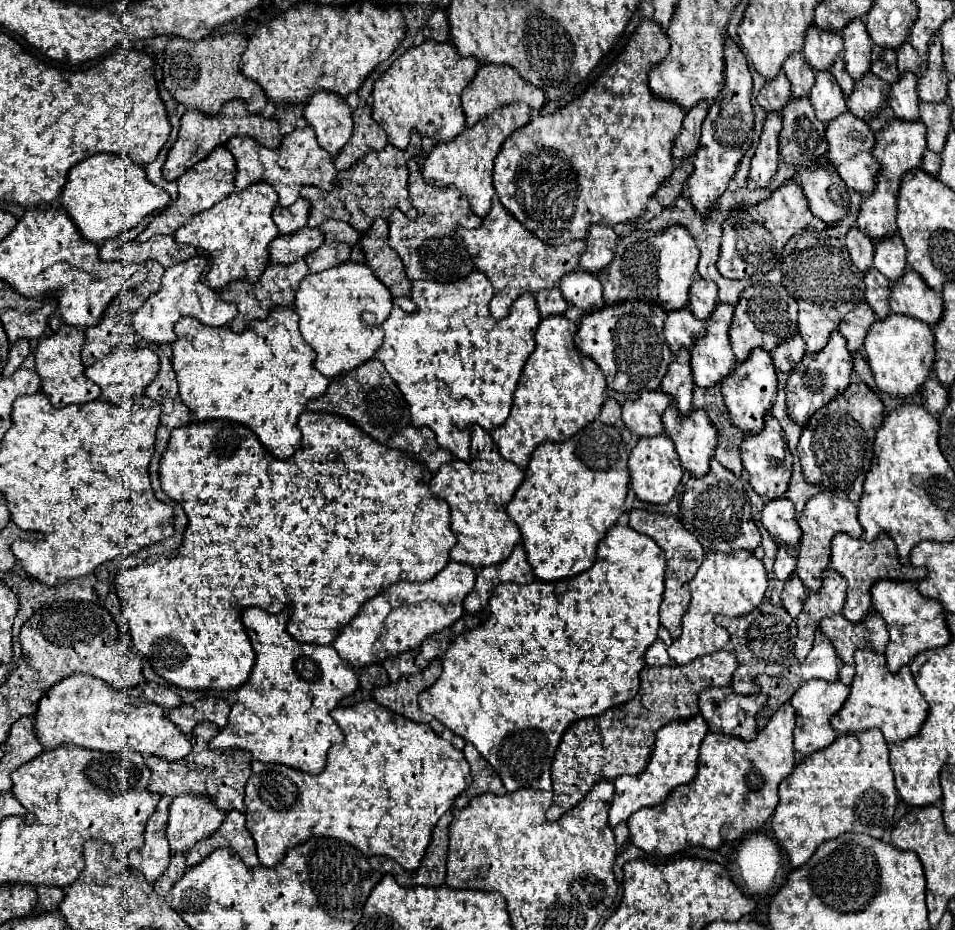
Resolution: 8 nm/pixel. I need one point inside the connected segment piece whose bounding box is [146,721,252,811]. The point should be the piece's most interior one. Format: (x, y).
(221, 774)

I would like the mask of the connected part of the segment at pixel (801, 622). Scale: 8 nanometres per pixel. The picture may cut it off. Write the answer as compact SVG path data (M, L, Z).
M828 567L828 571L822 575L822 587L820 591L810 591L806 597L806 603L802 607L802 613L796 617L798 625L798 637L796 637L796 659L802 661L812 649L814 631L818 623L824 617L838 615L844 607L846 599L846 581L842 575L838 575L834 569Z

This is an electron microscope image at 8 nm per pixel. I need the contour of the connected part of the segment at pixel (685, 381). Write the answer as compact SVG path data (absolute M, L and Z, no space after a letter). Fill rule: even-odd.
M686 347L674 357L674 361L670 363L660 389L664 393L670 393L680 409L682 415L686 415L690 411L692 405L692 389L694 389L694 381L692 381L692 371L690 371L690 351L686 351Z

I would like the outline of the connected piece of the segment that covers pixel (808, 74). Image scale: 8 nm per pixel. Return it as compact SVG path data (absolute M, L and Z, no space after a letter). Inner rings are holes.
M802 53L790 55L782 69L792 83L792 97L806 97L810 93L810 87L814 85L814 67L806 67Z

